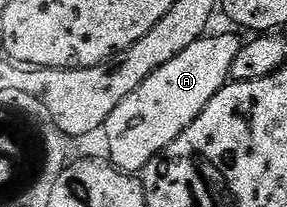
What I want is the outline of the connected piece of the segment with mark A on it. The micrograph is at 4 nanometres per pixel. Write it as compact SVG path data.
M222 32L219 36L207 34L192 42L188 50L176 54L172 62L164 62L160 70L144 78L144 82L140 82L140 86L136 86L136 90L132 90L132 94L128 94L128 98L124 98L124 102L120 102L120 106L116 106L112 114L108 114L104 133L106 132L106 148L110 151L109 163L121 172L141 173L148 162L152 162L152 158L156 158L172 142L176 142L176 138L180 138L180 134L184 134L184 130L188 130L188 126L192 126L192 122L200 118L200 110L204 110L204 106L208 106L208 102L216 98L216 94L231 79L232 62L236 54L240 54L242 46L243 41L237 40L230 32Z

